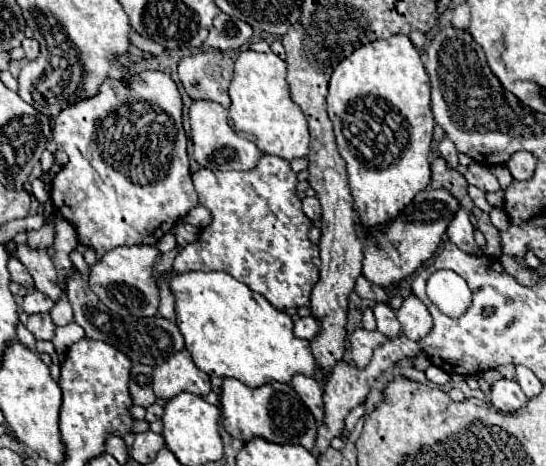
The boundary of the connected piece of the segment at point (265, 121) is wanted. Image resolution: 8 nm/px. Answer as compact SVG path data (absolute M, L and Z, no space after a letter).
M253 50L241 52L235 58L235 74L229 86L229 124L237 134L247 134L263 154L275 154L285 160L295 160L309 154L309 130L305 114L289 96L285 74L287 64L277 54L259 54Z

